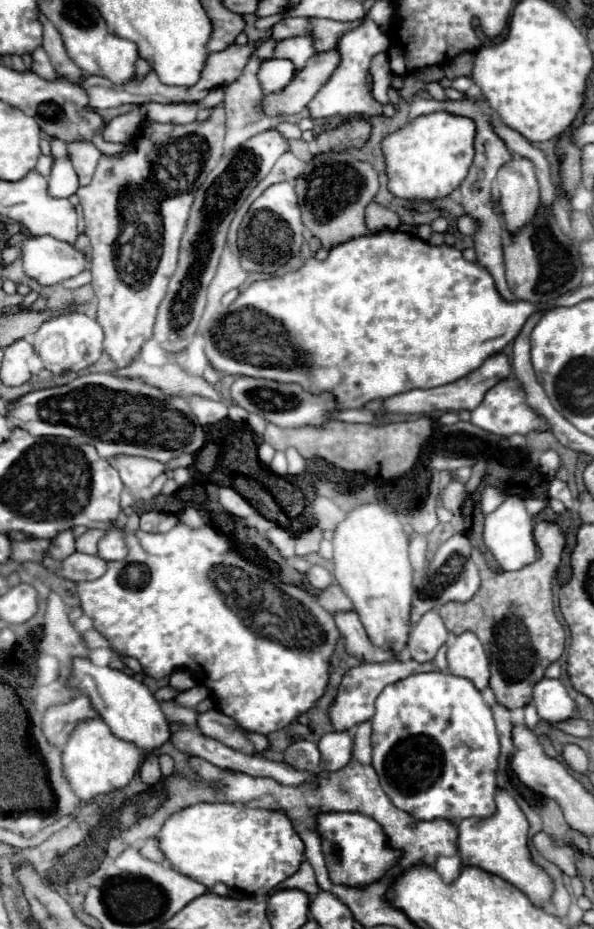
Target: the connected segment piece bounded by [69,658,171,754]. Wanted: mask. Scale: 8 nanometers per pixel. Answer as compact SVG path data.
M75 658L73 676L69 684L77 686L81 692L87 692L93 708L101 714L103 722L111 728L117 738L139 746L139 750L143 750L145 754L161 748L165 742L171 740L167 720L159 710L159 704L155 702L151 690L143 682L137 682L133 676L119 670L95 666L91 660L85 658Z

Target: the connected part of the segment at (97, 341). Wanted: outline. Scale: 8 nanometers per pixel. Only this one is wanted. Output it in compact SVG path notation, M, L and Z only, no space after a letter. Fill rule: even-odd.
M86 305L69 314L61 314L57 318L47 320L33 338L35 354L39 356L45 370L49 370L53 376L65 374L65 372L81 372L89 366L93 366L103 352L103 328L96 320L97 309Z

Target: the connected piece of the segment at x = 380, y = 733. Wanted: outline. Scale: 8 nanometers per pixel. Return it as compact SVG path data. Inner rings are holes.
M433 672L439 676L429 676L427 674L419 674L419 676L409 676L403 678L395 684L389 684L375 702L375 716L371 720L373 724L373 734L371 734L371 742L373 742L373 766L375 772L379 774L381 786L383 790L387 790L387 796L391 798L391 802L411 814L417 820L435 820L435 818L443 818L443 820L465 820L465 818L491 818L491 814L495 814L495 790L497 790L497 768L499 768L499 738L497 738L497 730L495 730L495 720L491 714L491 708L485 706L483 696L479 690L475 690L475 684L469 678L459 678L459 676L443 676L443 672Z

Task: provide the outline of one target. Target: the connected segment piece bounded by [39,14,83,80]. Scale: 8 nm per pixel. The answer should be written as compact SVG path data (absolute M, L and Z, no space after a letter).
M39 14L39 22L43 22L43 48L49 54L53 66L57 68L57 72L63 74L63 76L67 76L69 80L79 80L83 76L83 72L67 56L63 40L61 40L59 32L55 30L55 26L43 14Z

